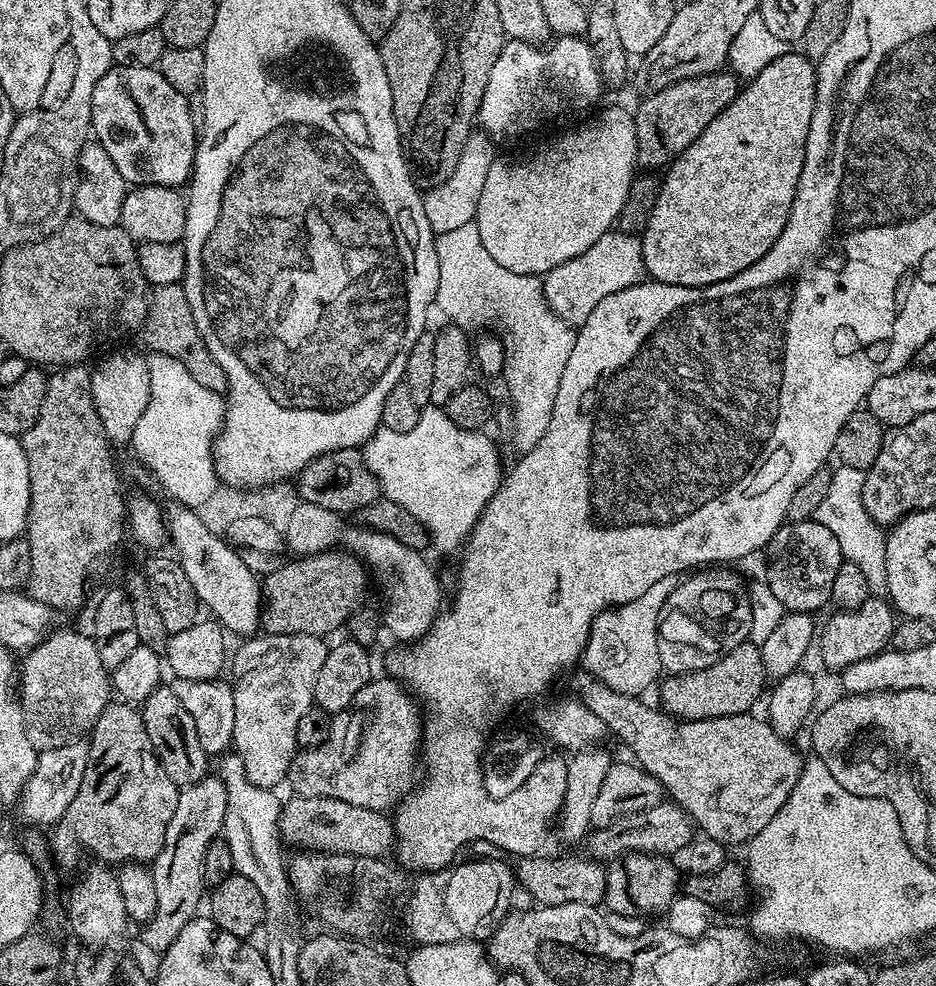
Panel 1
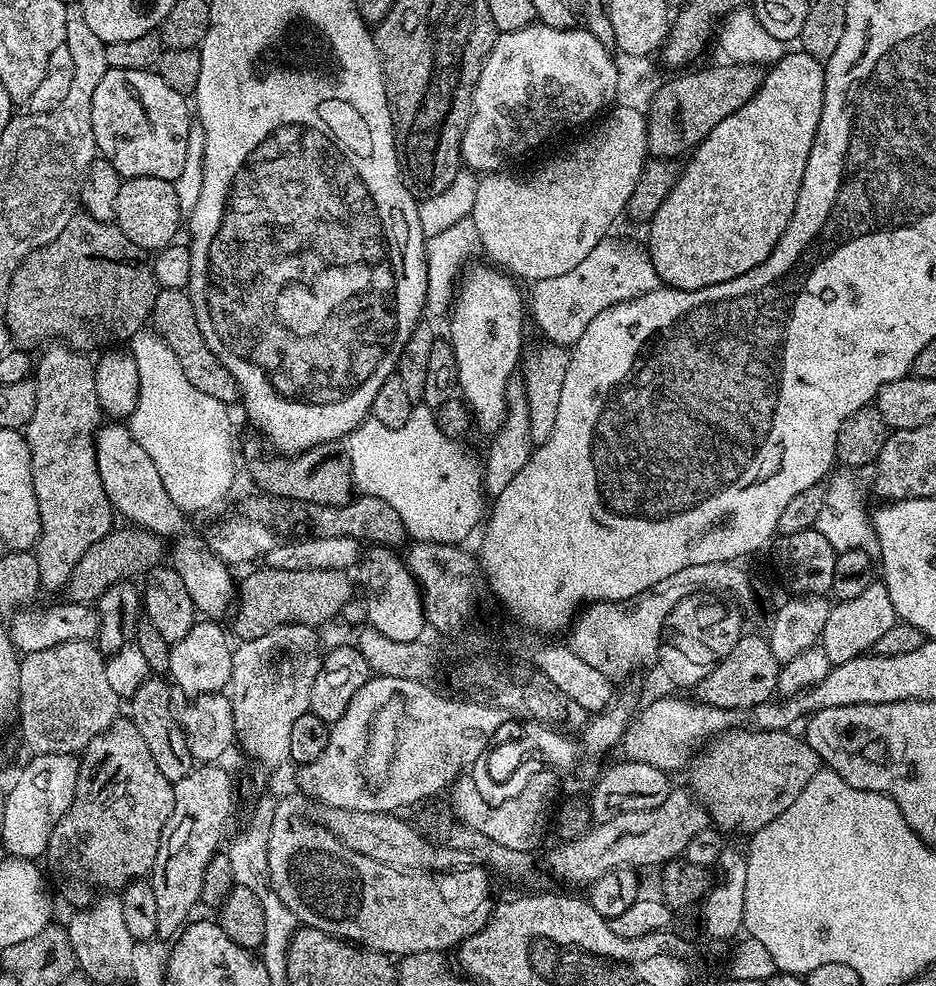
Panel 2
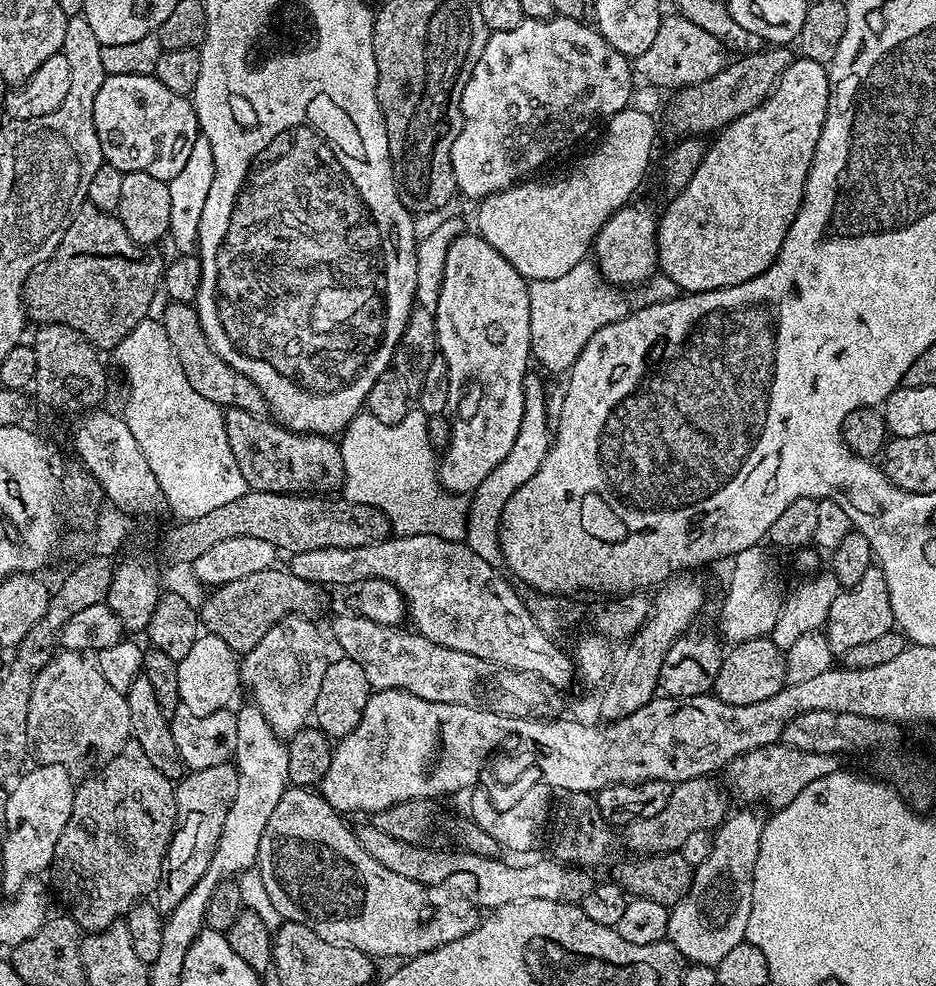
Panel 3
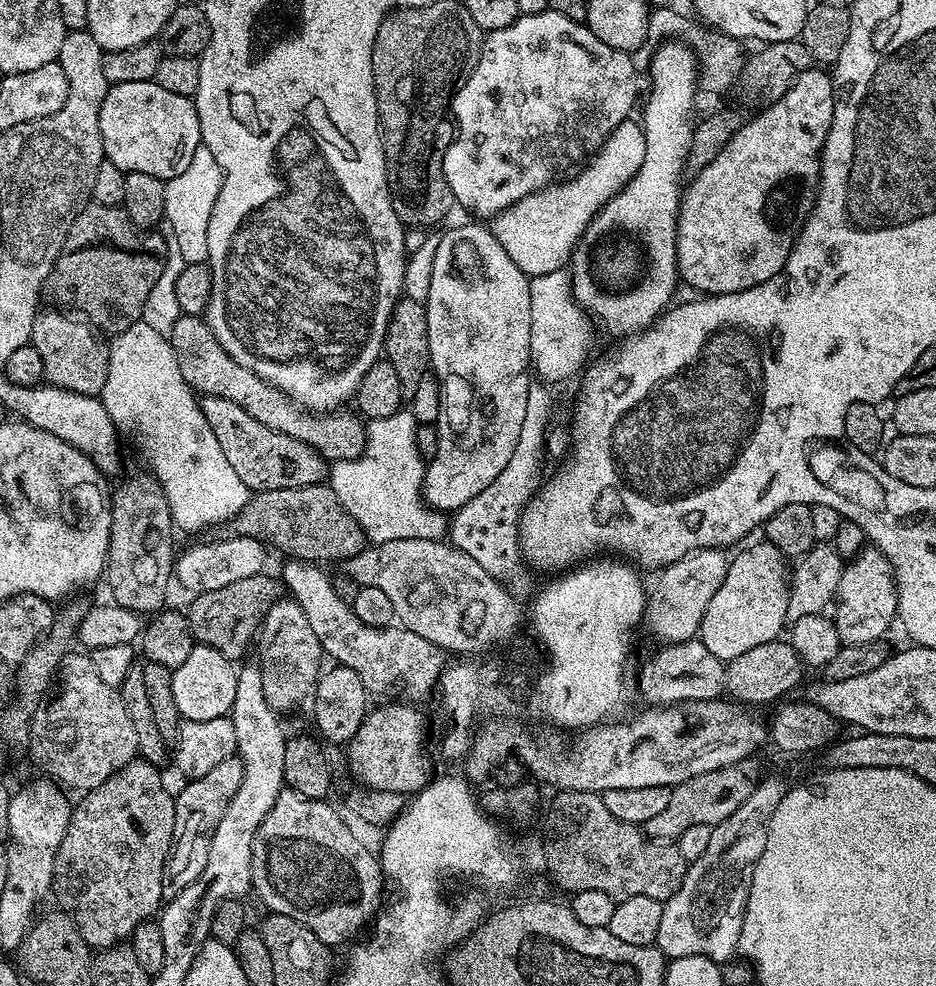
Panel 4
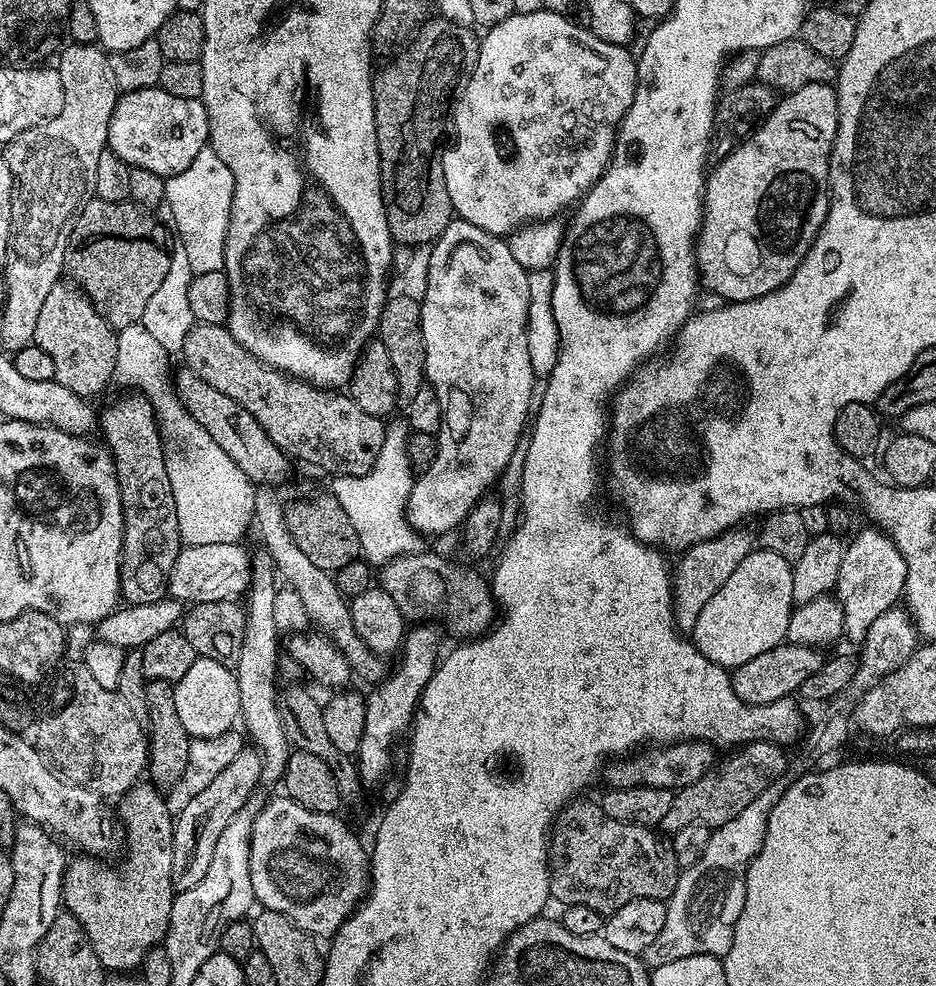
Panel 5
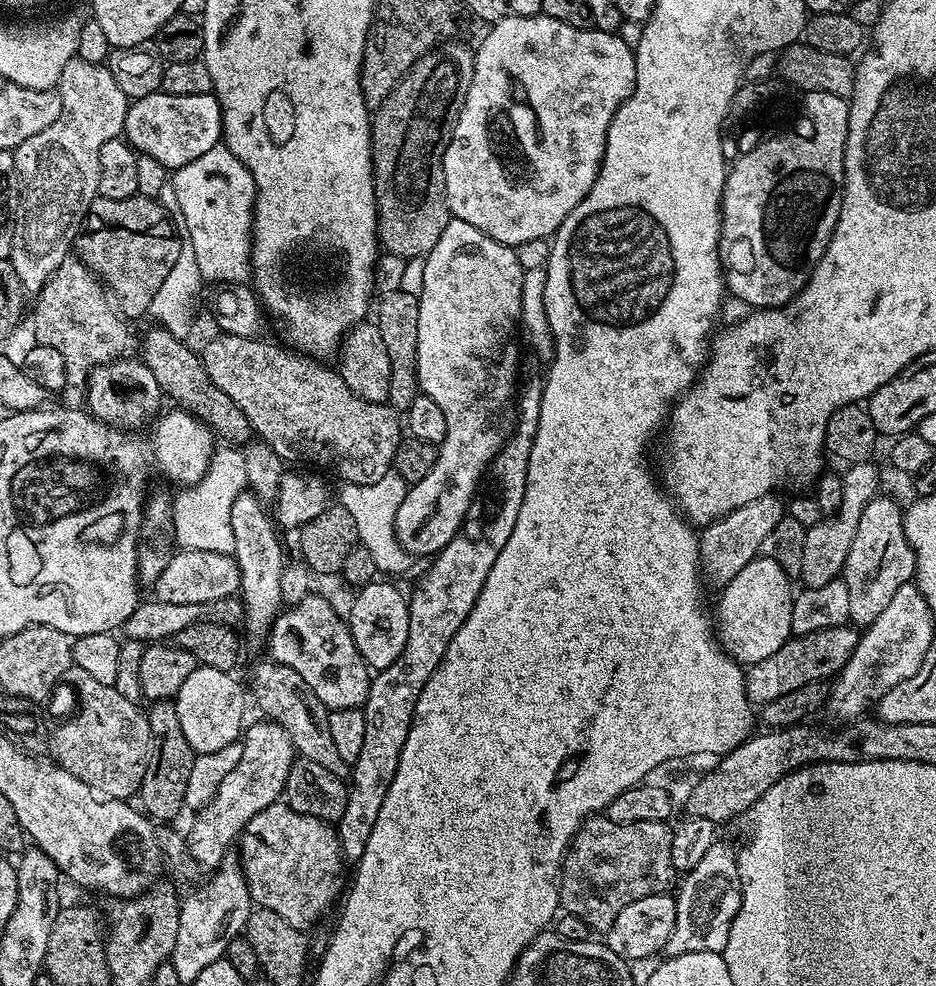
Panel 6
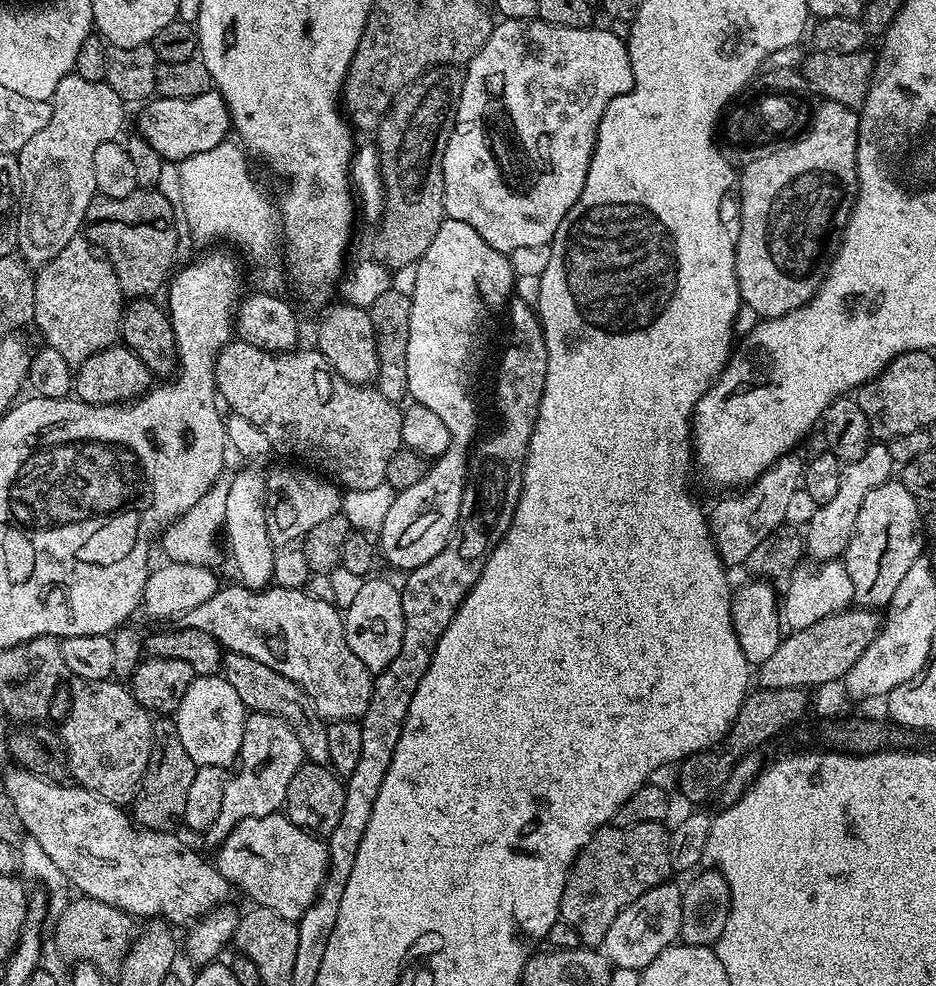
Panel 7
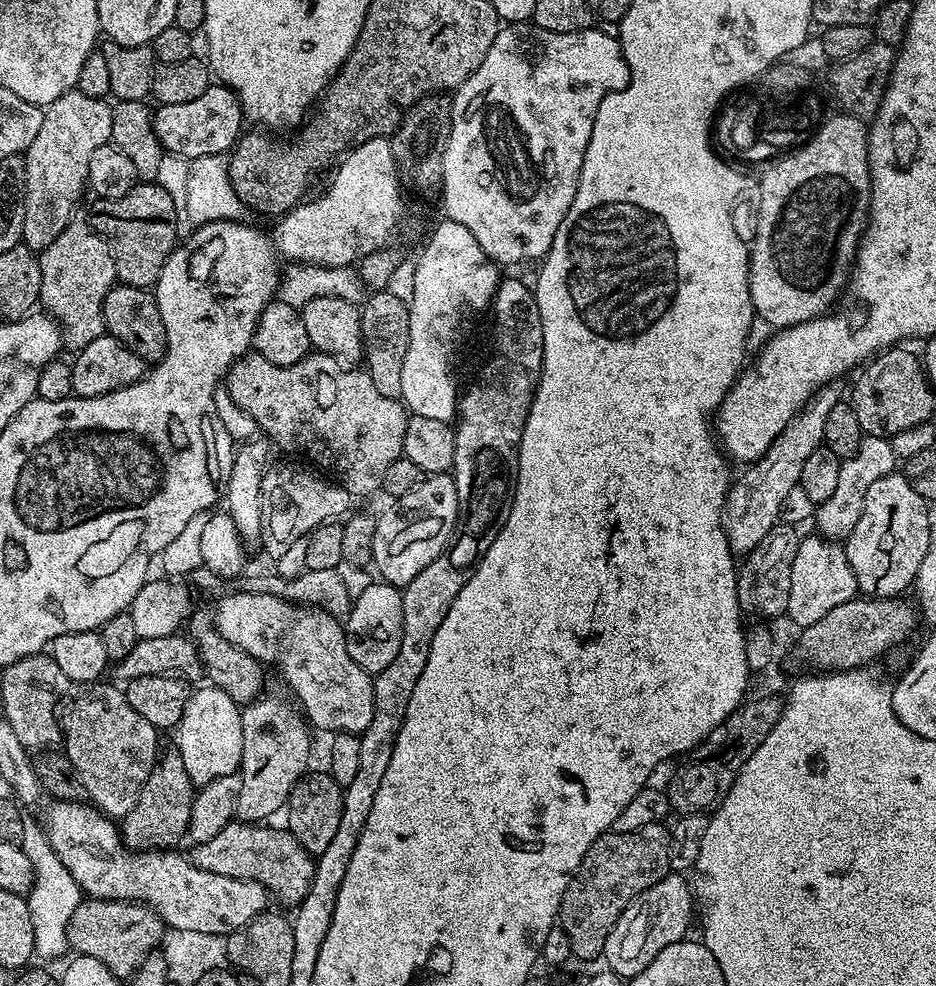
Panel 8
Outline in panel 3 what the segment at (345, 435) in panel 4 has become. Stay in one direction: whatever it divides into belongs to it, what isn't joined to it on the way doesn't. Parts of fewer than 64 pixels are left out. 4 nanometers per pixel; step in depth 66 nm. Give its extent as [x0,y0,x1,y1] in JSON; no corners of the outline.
[162,302,266,416]

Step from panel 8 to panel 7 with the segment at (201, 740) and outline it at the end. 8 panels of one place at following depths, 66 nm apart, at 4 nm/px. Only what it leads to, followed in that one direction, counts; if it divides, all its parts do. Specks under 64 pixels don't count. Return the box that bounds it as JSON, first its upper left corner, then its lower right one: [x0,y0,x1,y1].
[174,675,246,768]

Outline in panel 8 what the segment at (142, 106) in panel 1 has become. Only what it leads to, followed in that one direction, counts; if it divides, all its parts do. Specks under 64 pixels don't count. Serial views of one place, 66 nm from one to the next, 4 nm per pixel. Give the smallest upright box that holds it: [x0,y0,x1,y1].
[152,86,246,158]

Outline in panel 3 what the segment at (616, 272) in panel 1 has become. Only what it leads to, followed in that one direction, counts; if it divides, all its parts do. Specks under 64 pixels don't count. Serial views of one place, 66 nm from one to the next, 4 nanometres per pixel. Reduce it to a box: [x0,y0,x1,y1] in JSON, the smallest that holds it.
[528,260,680,374]

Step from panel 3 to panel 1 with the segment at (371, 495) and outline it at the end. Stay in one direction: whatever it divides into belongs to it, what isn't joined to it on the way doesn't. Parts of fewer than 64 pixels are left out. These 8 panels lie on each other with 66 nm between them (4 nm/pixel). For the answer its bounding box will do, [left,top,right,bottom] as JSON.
[363,404,504,552]

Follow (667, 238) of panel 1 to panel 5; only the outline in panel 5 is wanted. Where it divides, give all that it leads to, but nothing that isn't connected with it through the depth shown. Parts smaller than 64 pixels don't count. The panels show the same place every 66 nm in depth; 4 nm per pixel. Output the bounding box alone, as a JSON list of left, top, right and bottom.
[694,83,838,302]

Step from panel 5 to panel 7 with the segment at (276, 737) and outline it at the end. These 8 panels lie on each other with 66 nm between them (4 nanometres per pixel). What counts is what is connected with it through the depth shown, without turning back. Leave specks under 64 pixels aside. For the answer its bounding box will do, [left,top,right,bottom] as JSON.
[223,472,277,590]

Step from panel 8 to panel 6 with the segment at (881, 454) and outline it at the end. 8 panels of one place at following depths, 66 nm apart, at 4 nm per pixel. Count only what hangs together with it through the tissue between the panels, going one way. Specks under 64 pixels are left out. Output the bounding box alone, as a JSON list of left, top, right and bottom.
[798,462,881,585]

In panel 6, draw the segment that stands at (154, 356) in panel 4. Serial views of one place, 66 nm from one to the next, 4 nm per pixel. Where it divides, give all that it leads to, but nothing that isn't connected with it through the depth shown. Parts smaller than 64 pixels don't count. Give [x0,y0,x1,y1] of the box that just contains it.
[172,446,248,556]

